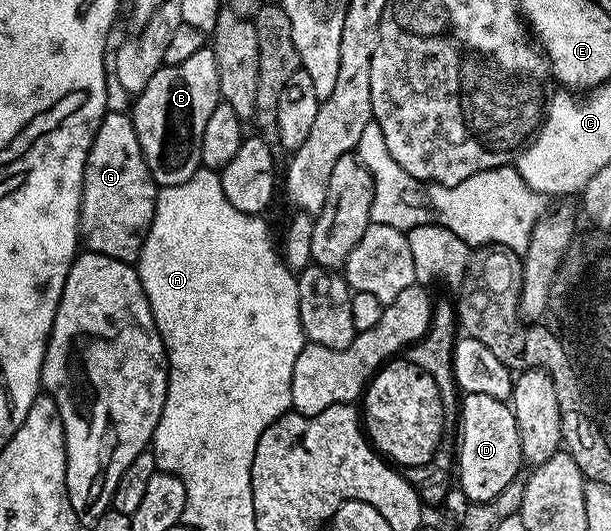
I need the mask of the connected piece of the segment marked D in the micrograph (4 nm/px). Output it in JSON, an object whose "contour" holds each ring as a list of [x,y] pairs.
{"contour":[[[483,393],[465,395],[461,400],[459,412],[460,431],[461,451],[459,447],[459,454],[455,459],[455,471],[459,479],[461,475],[462,493],[469,498],[468,502],[470,504],[486,503],[495,497],[499,497],[499,493],[503,493],[503,489],[507,489],[507,485],[514,483],[518,476],[520,476],[517,474],[520,473],[521,467],[523,468],[519,429],[515,425],[512,406],[506,400],[487,397]]]}

